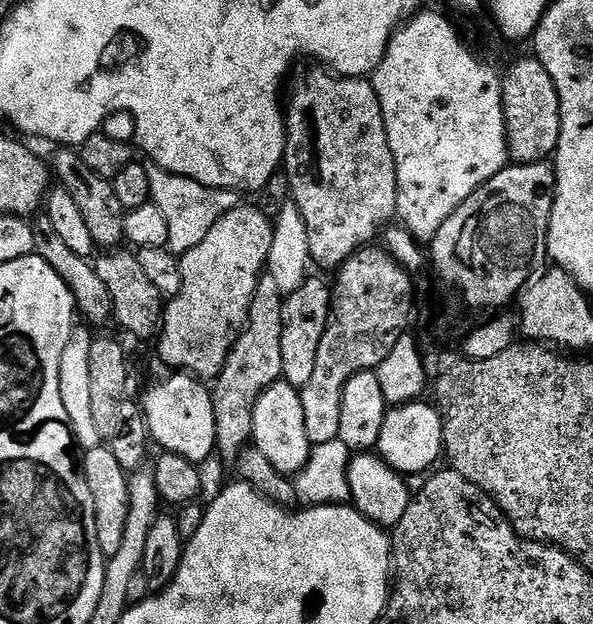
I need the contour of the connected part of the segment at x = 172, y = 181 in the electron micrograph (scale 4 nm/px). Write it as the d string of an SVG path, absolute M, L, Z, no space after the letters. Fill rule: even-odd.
M148 161L146 167L151 202L165 216L166 227L169 230L166 248L176 256L189 252L189 248L197 248L197 244L201 244L201 240L209 236L209 228L213 228L213 224L217 224L217 220L225 212L241 205L240 195L236 191L209 188L197 180L189 180L185 176L169 172L152 161Z

